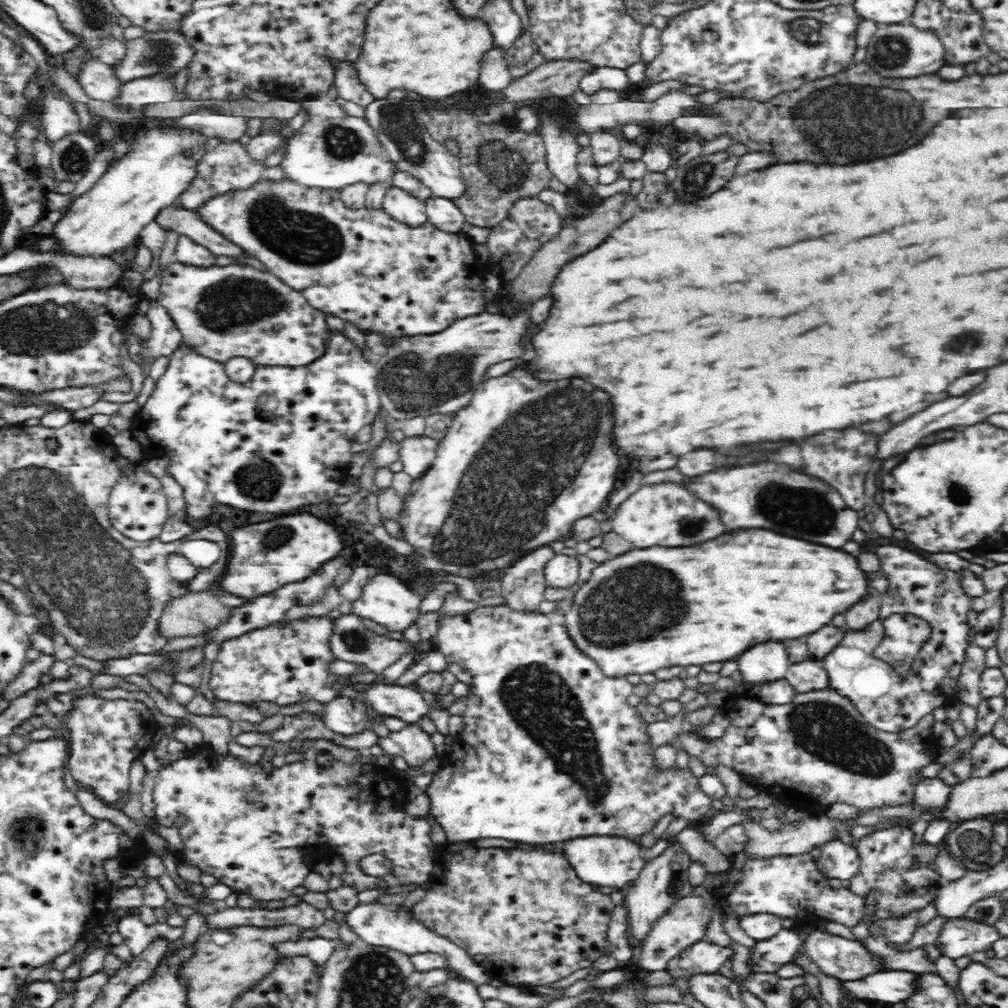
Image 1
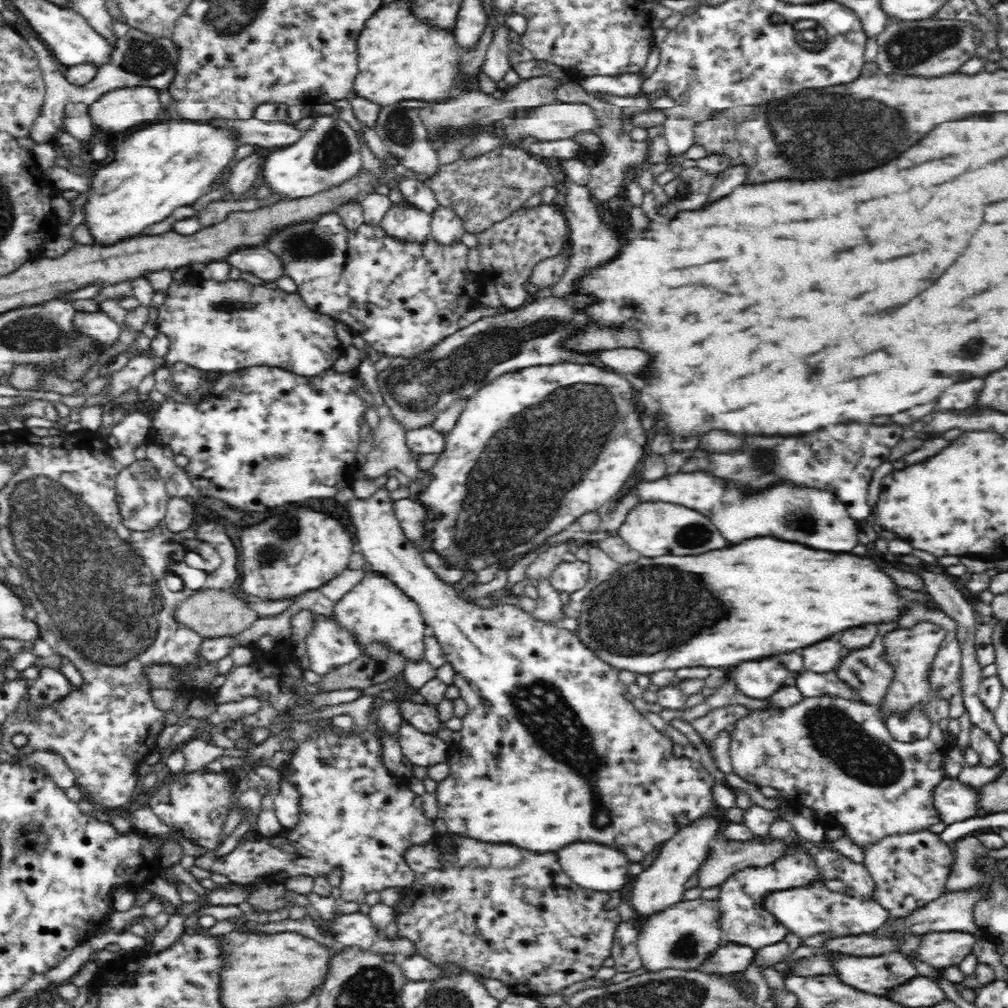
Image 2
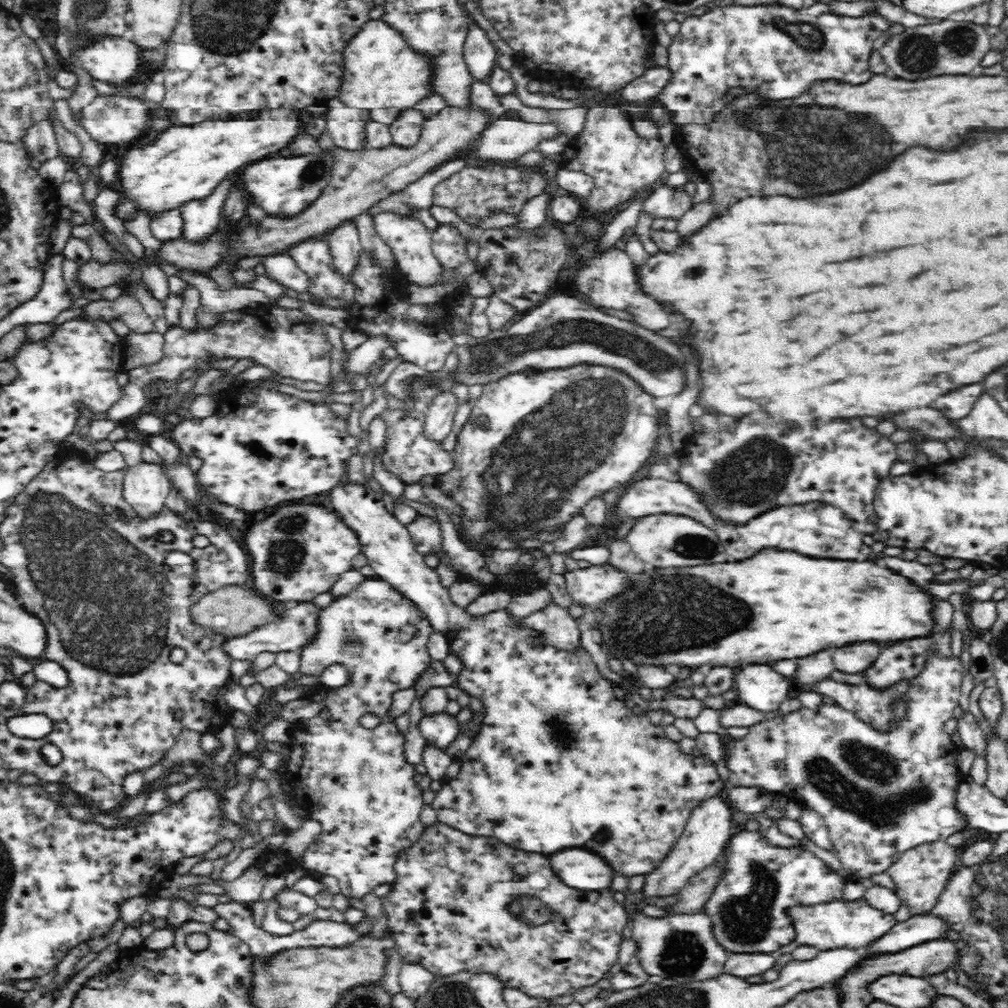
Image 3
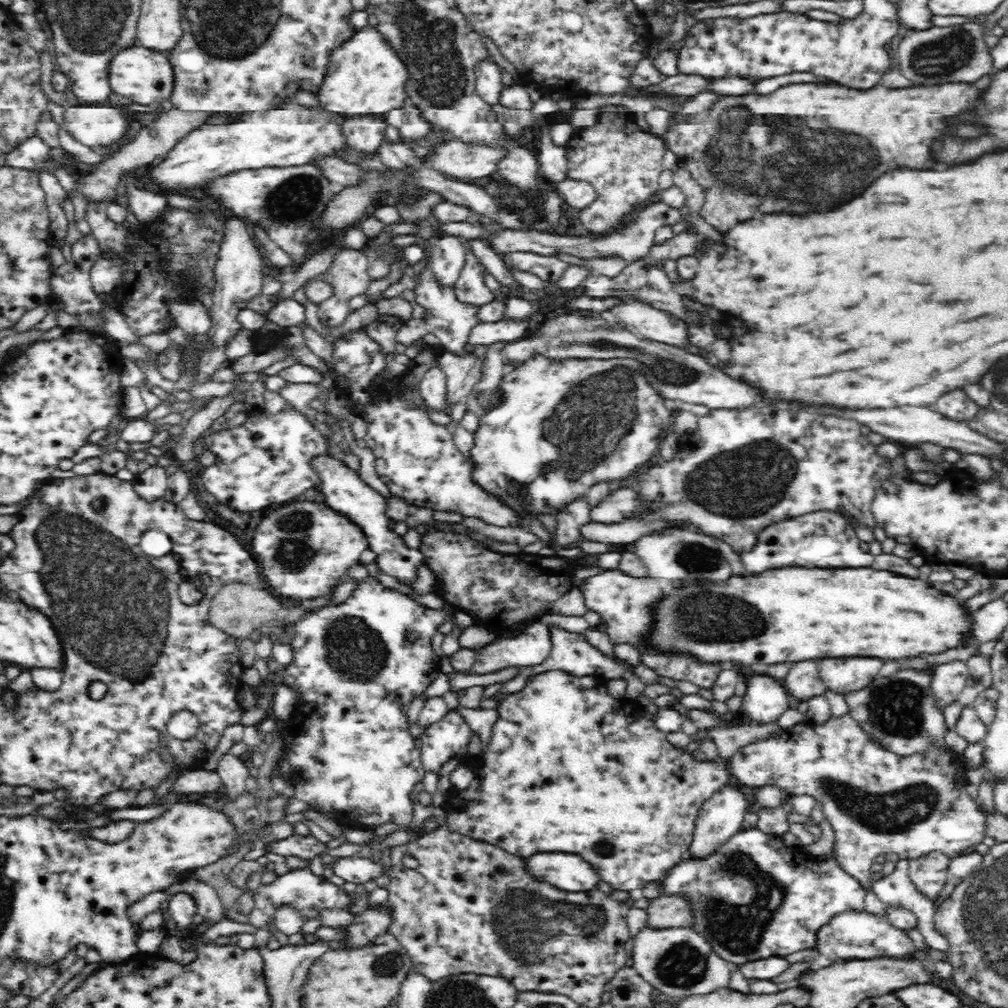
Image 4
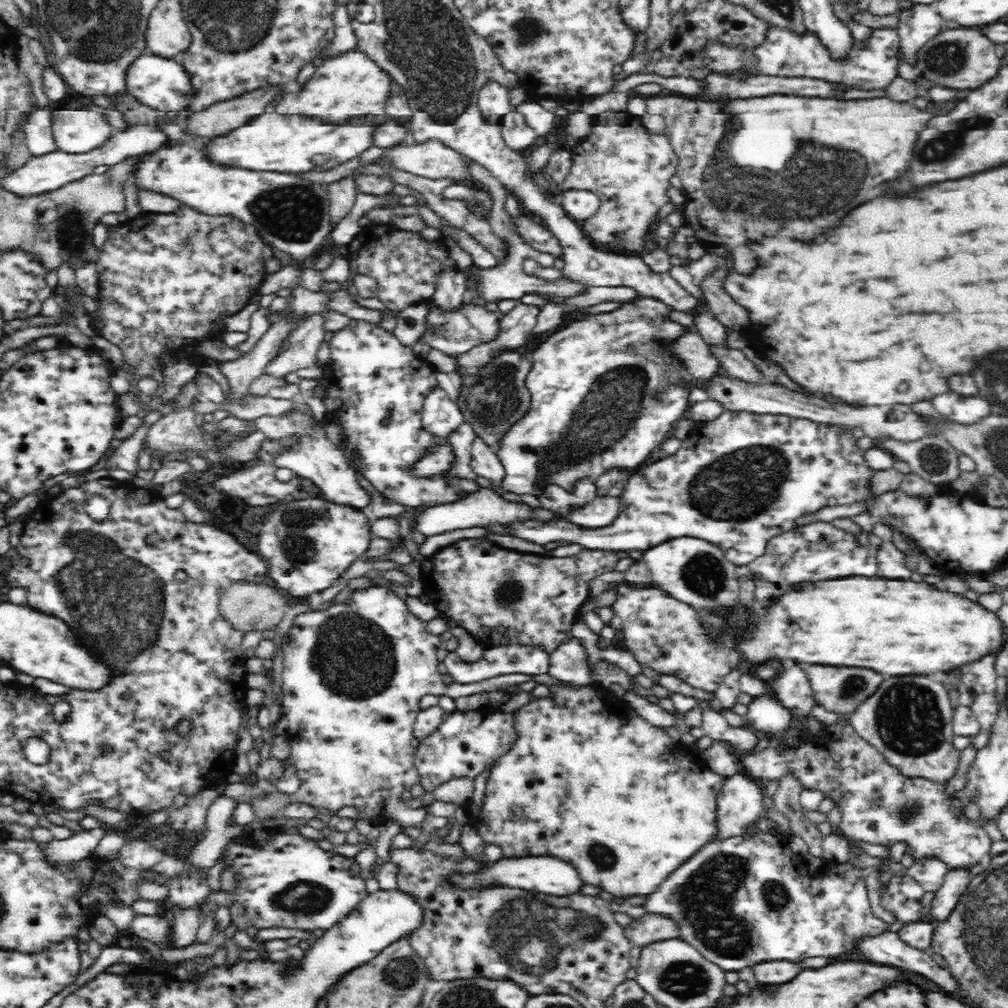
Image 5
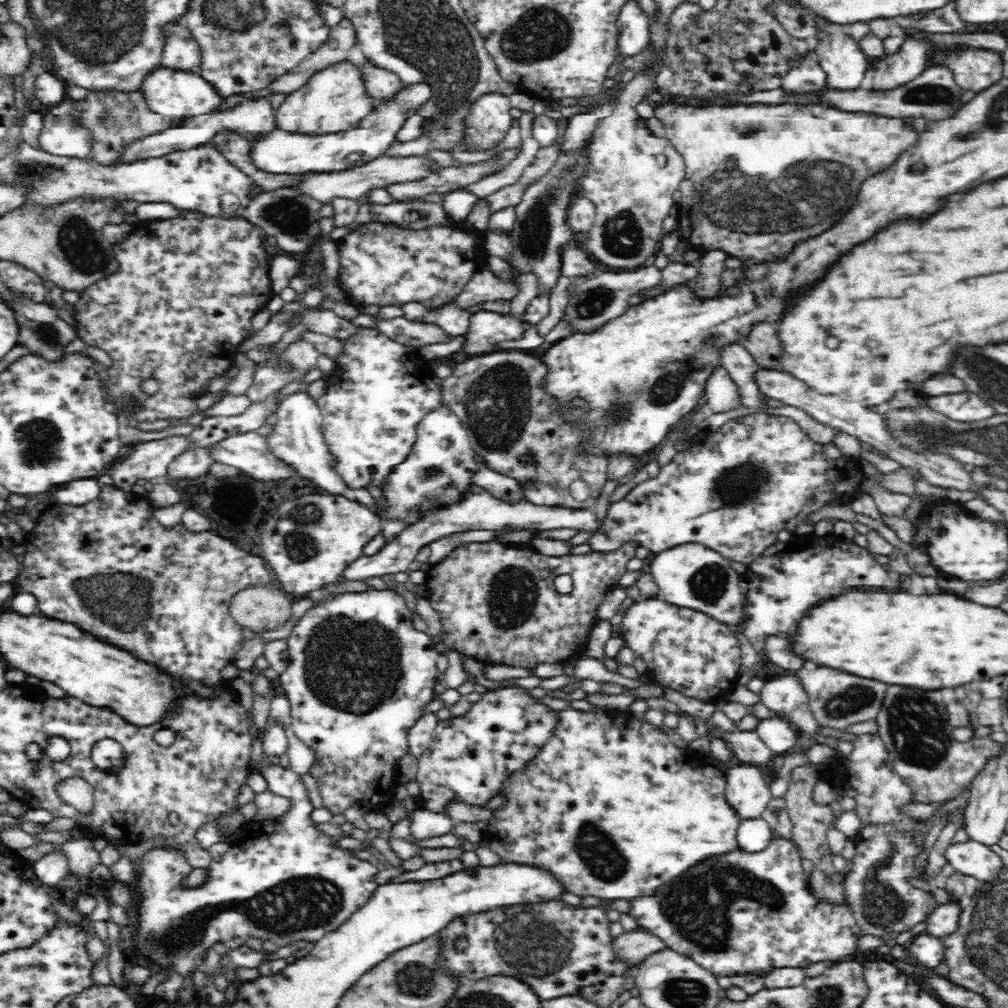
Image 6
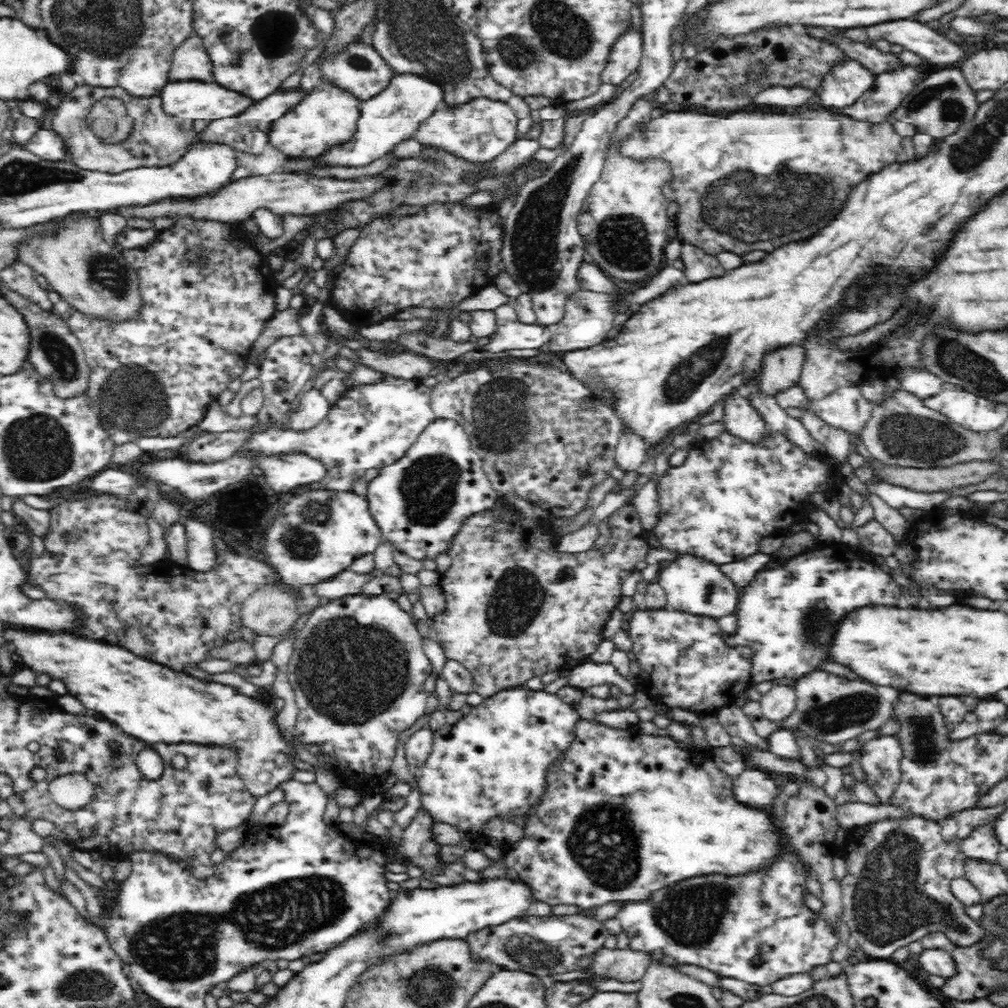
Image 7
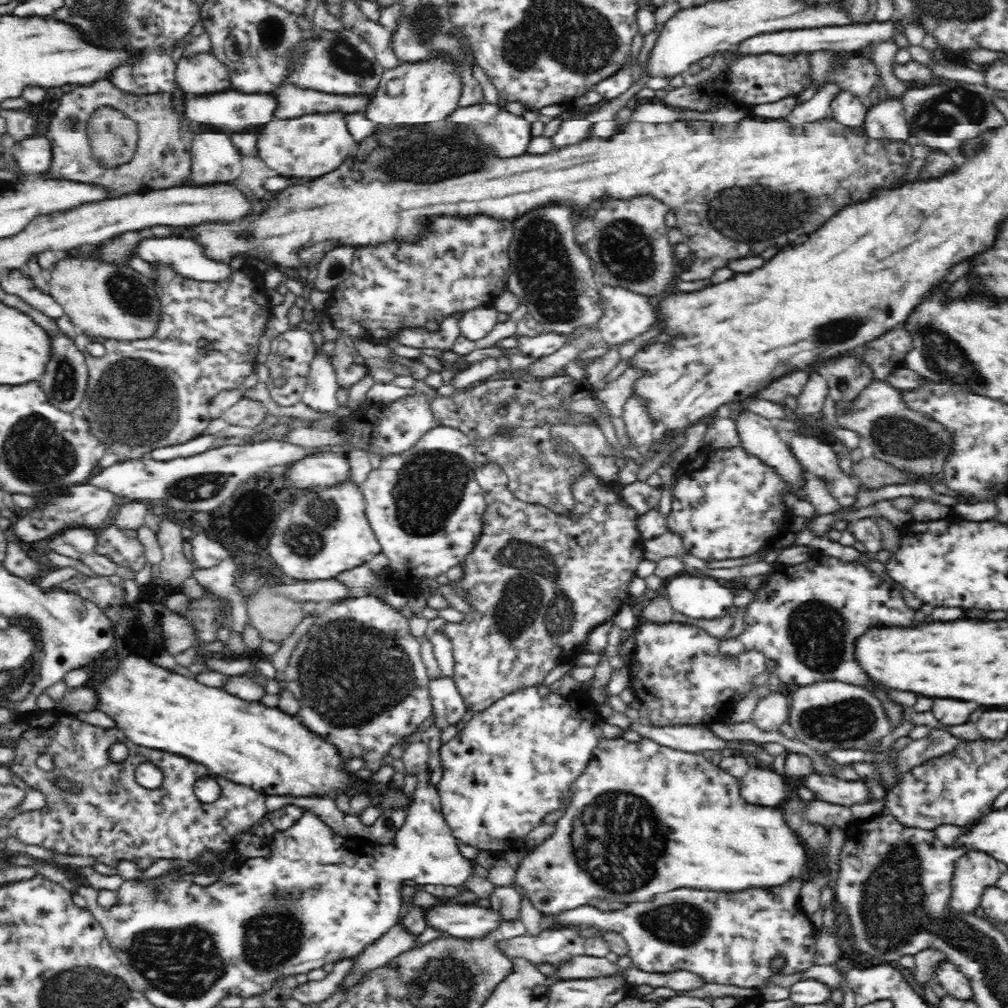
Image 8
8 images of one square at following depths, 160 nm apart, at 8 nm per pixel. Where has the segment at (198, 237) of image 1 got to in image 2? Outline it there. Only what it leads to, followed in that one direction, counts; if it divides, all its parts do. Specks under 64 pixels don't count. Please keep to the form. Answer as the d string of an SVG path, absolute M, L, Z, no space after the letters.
M244 245L236 247L223 260L241 271L252 272L266 282L273 282L285 276L278 257L266 250L264 246Z

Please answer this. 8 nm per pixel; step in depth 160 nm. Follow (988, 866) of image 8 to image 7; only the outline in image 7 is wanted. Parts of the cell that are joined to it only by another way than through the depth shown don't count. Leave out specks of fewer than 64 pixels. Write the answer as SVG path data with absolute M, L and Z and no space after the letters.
M997 816L976 825L963 839L958 840L959 850L966 857L997 862L998 853L1005 849L996 834Z

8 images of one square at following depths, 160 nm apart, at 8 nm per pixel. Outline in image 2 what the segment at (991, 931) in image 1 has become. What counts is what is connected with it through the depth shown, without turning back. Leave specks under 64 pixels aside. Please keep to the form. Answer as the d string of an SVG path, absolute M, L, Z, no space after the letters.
M972 931L928 932L920 938L920 959L932 968L940 967L948 971L972 952L976 940L978 936Z

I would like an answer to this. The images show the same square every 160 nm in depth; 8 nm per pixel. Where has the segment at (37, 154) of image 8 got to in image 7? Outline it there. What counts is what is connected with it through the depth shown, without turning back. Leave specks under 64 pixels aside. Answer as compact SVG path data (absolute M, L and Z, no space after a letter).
M41 128L26 142L26 147L44 159L54 161L67 161L69 158L68 147L64 137L52 128Z

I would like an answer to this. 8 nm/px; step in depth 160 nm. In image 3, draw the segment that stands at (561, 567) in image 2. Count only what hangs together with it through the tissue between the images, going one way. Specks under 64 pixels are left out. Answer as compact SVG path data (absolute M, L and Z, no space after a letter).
M610 564L576 568L562 574L566 590L578 604L592 606L594 609L608 597L621 593L626 587L628 576Z

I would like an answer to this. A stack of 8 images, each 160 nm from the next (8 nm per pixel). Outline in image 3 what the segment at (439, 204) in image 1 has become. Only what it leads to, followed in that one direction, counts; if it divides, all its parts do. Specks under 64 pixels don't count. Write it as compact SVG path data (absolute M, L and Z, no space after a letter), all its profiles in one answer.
M438 224L433 230L431 247L442 267L458 268L468 260L466 237L452 224Z

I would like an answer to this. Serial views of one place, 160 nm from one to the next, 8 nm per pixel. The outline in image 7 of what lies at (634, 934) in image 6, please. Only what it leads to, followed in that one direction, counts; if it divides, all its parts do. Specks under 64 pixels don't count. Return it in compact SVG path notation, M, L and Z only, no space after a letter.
M602 947L594 954L594 967L584 972L620 982L635 982L642 979L651 961L652 953L648 951Z

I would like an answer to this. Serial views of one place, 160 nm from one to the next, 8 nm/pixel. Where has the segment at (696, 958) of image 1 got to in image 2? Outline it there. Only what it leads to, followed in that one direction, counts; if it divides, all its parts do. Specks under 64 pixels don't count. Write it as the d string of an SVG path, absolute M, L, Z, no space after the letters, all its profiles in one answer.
M727 942L704 958L698 969L708 975L724 977L742 974L753 952L754 949L749 946Z

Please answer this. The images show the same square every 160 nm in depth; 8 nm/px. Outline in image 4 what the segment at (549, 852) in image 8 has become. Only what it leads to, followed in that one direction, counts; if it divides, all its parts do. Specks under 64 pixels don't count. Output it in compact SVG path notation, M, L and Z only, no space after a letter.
M548 669L530 676L520 692L505 695L504 700L500 700L495 708L497 718L490 729L492 736L484 748L484 754L480 756L481 765L474 769L474 778L470 781L470 786L466 786L466 790L452 788L440 806L446 814L444 824L454 832L494 843L510 853L522 854L525 858L540 852L582 854L586 860L594 862L602 880L612 884L613 889L631 892L644 886L646 882L663 880L664 874L682 862L685 857L698 809L714 793L731 784L728 763L706 757L702 758L702 762L698 762L698 758L692 758L693 753L687 753L682 746L673 746L666 739L666 733L656 726L654 720L646 718L638 703L614 698L614 694L608 693L606 683L607 680L601 679L600 676L580 676L562 669Z

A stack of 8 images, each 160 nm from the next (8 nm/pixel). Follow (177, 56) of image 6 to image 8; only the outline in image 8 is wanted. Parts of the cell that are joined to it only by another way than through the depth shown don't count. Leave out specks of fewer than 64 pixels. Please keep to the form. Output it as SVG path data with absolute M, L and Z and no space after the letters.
M198 52L198 54L190 54L190 56L182 54L176 60L175 80L178 87L188 94L212 94L212 92L231 90L227 68L208 52Z

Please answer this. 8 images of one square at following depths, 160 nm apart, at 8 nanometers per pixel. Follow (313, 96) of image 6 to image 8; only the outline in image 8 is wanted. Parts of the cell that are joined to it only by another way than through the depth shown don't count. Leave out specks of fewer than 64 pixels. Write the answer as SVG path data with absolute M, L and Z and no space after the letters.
M336 109L298 115L298 118L272 119L260 128L258 144L256 144L258 156L268 163L268 166L274 167L279 176L285 178L300 178L304 181L318 178L330 171L337 172L344 160L351 156L357 143L353 134L350 133L349 126L346 125L347 116L346 111Z

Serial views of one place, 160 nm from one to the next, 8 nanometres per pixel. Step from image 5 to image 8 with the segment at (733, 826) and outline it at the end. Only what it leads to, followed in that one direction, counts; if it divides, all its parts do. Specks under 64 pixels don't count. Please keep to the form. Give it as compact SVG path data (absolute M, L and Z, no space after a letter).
M757 763L739 778L739 784L742 798L753 805L779 808L787 796L784 775Z

